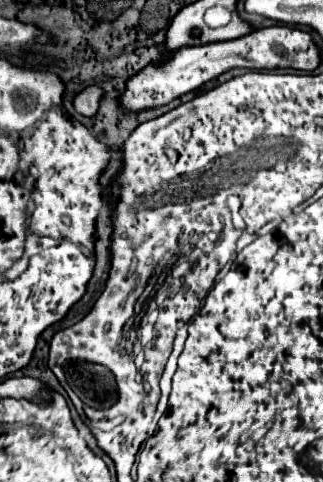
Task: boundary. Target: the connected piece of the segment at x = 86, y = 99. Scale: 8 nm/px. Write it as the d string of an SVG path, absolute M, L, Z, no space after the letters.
M86 86L82 92L78 92L74 96L74 110L82 116L94 116L94 112L98 110L98 102L100 102L102 90L98 86Z

